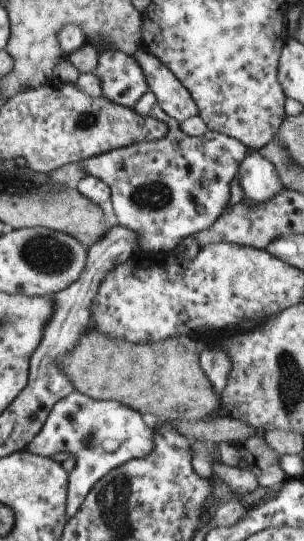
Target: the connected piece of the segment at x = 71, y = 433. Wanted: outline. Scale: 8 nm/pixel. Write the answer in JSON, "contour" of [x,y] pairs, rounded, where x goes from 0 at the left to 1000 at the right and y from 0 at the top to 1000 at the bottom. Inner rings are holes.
{"contour":[[[243,721],[171,750],[135,795],[92,821],[89,832],[145,845],[207,834],[247,843],[247,863],[224,874],[217,924],[217,952],[234,957],[253,950],[306,896],[359,867],[398,861],[421,850],[484,843],[507,821],[507,799],[477,786],[461,762],[391,741],[319,741]]]}

